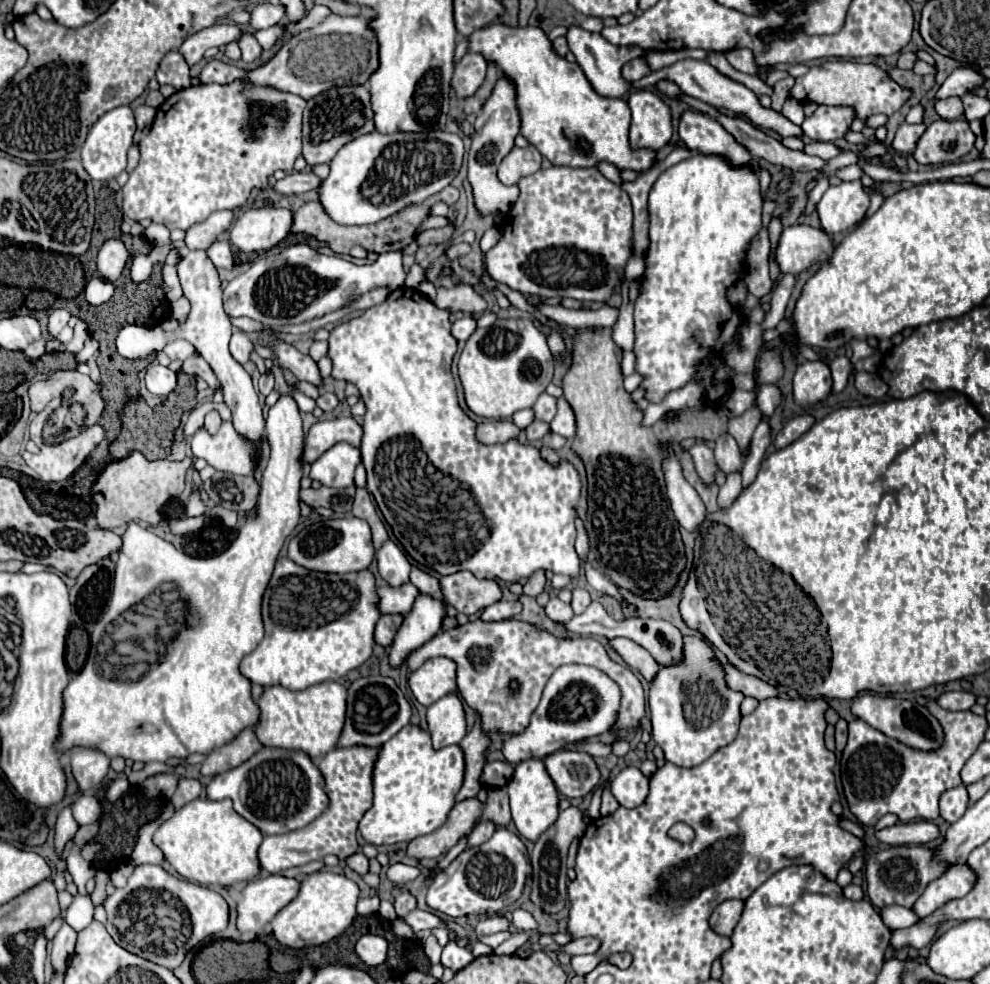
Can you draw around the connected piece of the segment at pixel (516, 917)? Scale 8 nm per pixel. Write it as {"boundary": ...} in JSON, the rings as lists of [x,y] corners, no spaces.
{"boundary":[[[515,909],[513,911],[513,921],[511,921],[517,929],[521,929],[521,931],[537,931],[537,923],[535,923],[535,919],[527,913],[527,911],[523,911],[523,909]]]}

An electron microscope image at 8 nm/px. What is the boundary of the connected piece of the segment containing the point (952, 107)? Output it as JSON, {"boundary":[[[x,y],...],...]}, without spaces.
{"boundary":[[[949,97],[945,101],[937,101],[937,113],[943,119],[959,119],[963,117],[963,103],[959,97]]]}

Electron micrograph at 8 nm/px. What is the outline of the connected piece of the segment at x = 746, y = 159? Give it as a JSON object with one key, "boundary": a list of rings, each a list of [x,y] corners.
{"boundary":[[[691,109],[683,111],[679,119],[679,137],[689,149],[697,149],[705,155],[725,155],[733,165],[751,165],[757,169],[751,153],[709,115]]]}

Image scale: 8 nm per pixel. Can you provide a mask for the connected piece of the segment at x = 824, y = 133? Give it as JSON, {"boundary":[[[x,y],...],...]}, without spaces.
{"boundary":[[[819,105],[817,111],[807,117],[801,125],[803,135],[811,141],[831,141],[839,143],[849,131],[851,121],[855,119],[853,109],[849,107],[827,107]]]}

